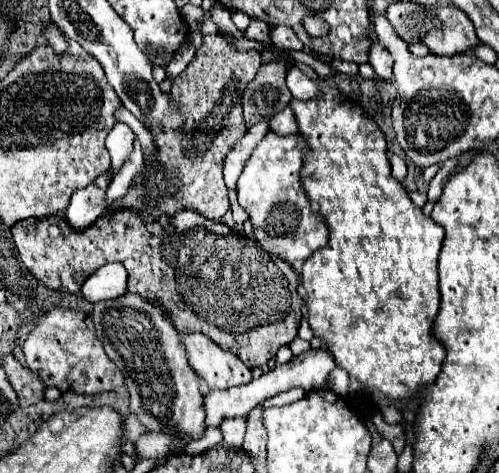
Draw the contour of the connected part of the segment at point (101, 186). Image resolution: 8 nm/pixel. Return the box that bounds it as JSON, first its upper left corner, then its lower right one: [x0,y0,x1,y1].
[65,174,107,231]

